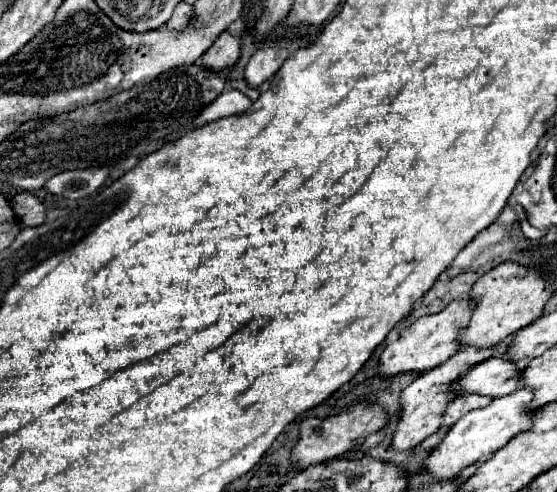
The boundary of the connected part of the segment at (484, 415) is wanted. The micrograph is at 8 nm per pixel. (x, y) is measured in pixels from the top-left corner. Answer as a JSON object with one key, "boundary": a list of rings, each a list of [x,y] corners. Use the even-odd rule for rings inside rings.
{"boundary":[[[518,388],[516,392],[494,398],[488,406],[470,412],[462,420],[458,420],[452,430],[442,438],[438,448],[428,456],[428,474],[430,476],[452,476],[480,460],[490,458],[496,450],[508,444],[520,432],[526,432],[532,426],[532,418],[538,408],[530,406],[534,400],[534,392],[530,388]]]}

